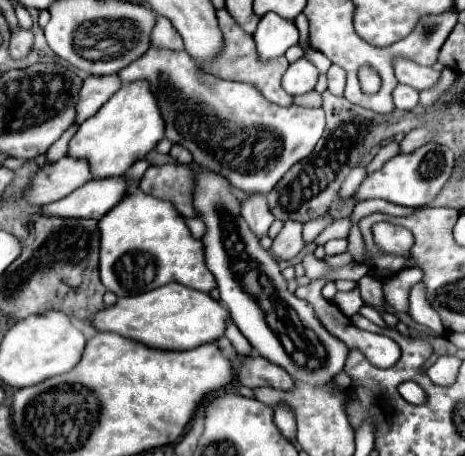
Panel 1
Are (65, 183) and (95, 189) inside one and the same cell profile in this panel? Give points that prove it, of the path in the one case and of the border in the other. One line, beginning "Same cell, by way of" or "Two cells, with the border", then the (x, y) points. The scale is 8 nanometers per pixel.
Two cells, with the border (42, 207), (66, 198), (74, 190), (81, 188), (86, 182), (90, 182), (93, 179)

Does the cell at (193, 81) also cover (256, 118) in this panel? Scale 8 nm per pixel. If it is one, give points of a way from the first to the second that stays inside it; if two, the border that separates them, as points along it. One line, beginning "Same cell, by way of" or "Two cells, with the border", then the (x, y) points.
Same cell, by way of (224, 112)

